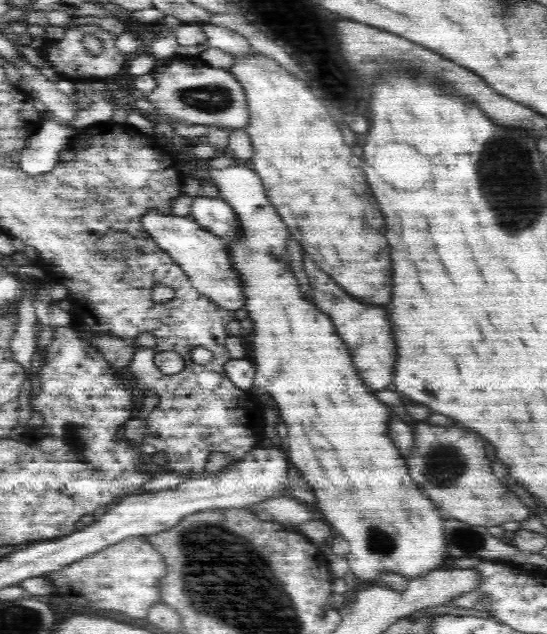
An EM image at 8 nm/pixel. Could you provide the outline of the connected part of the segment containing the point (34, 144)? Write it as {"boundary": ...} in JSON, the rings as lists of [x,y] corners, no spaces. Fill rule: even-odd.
{"boundary":[[[55,117],[39,121],[21,151],[20,169],[28,176],[42,176],[53,171],[60,151],[70,149],[73,138],[79,133],[78,129],[68,127]]]}

